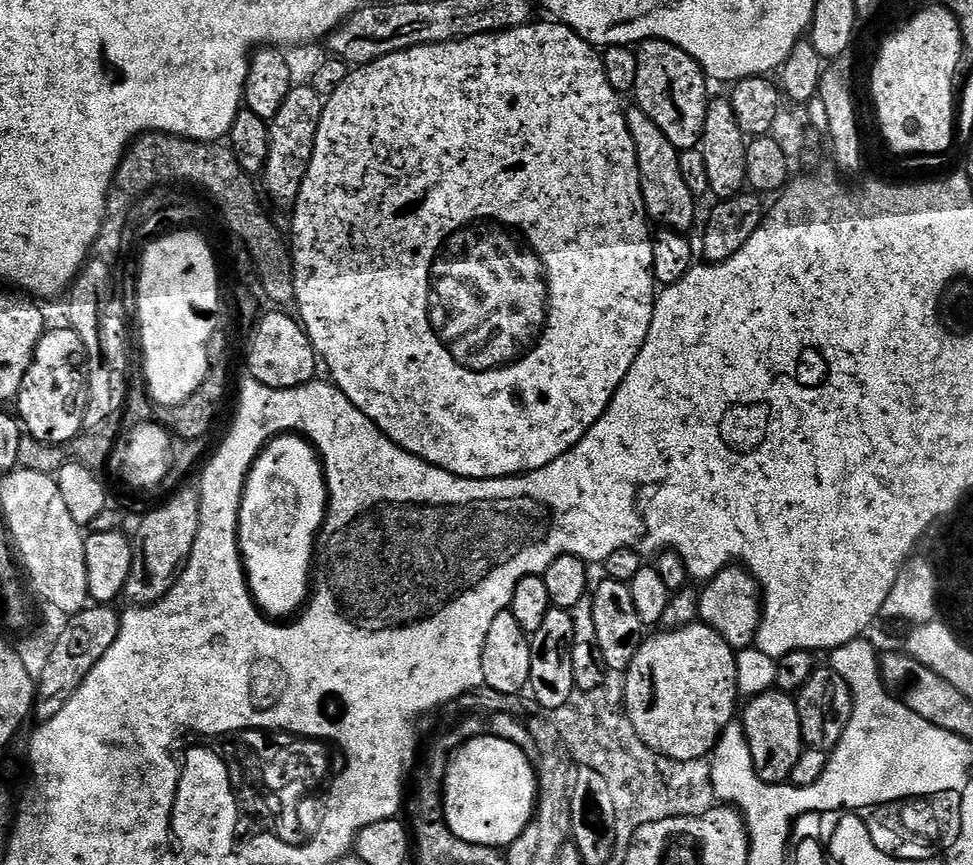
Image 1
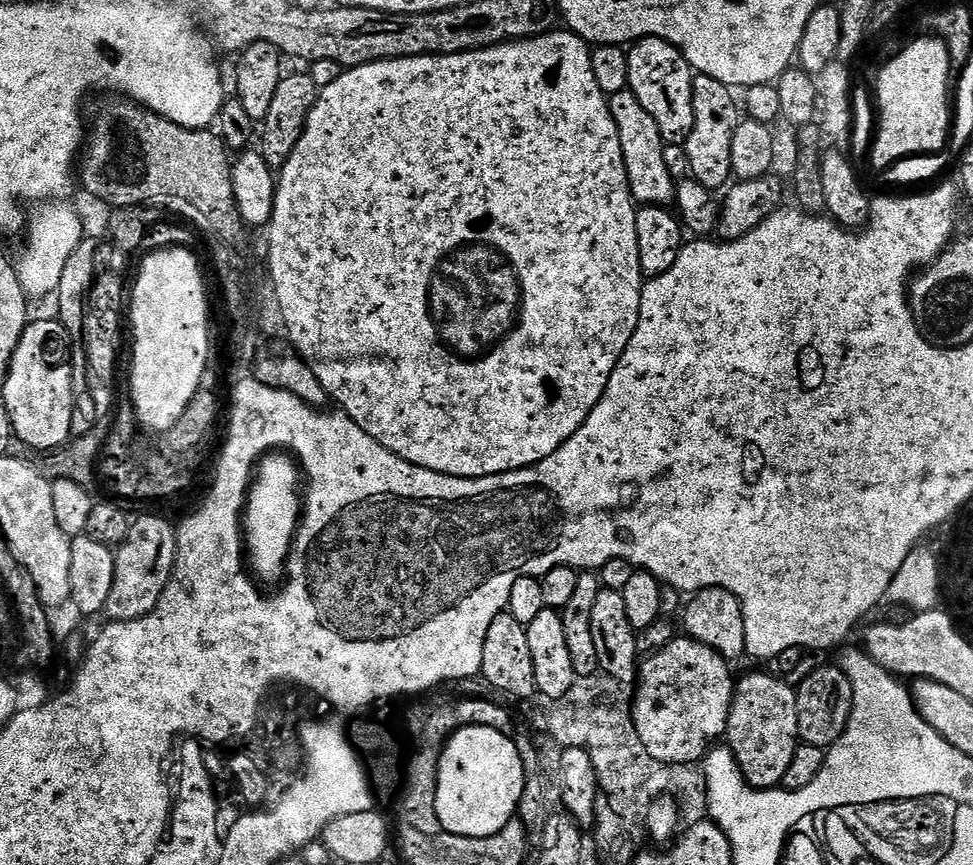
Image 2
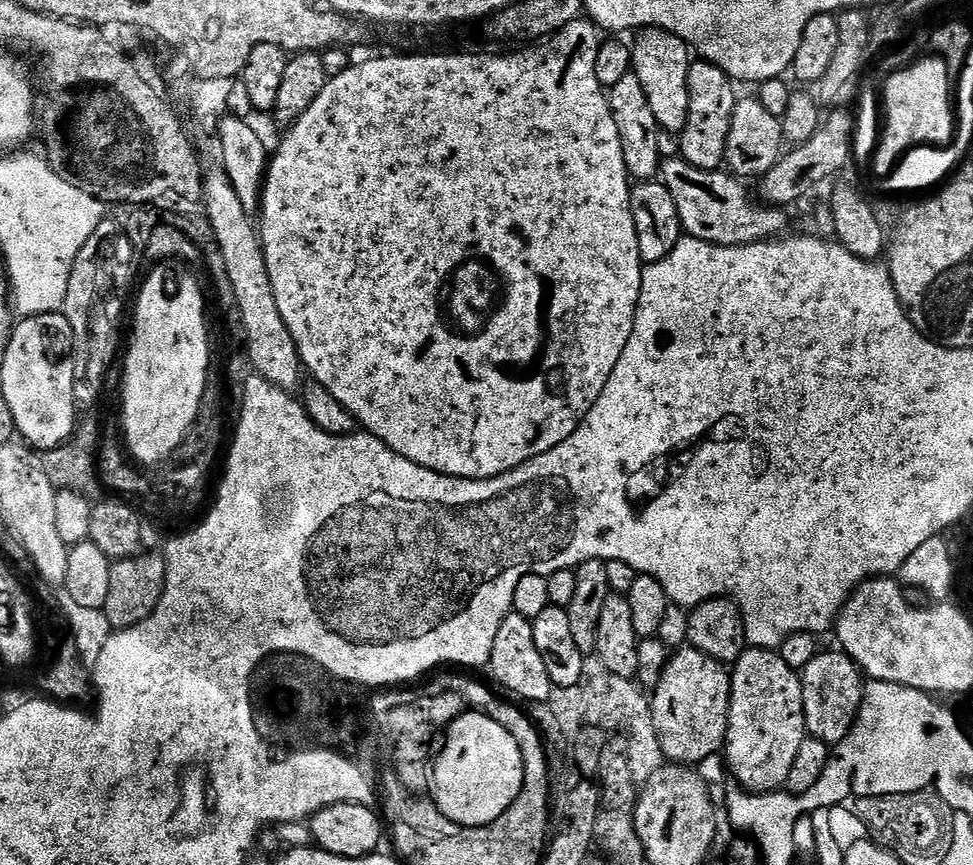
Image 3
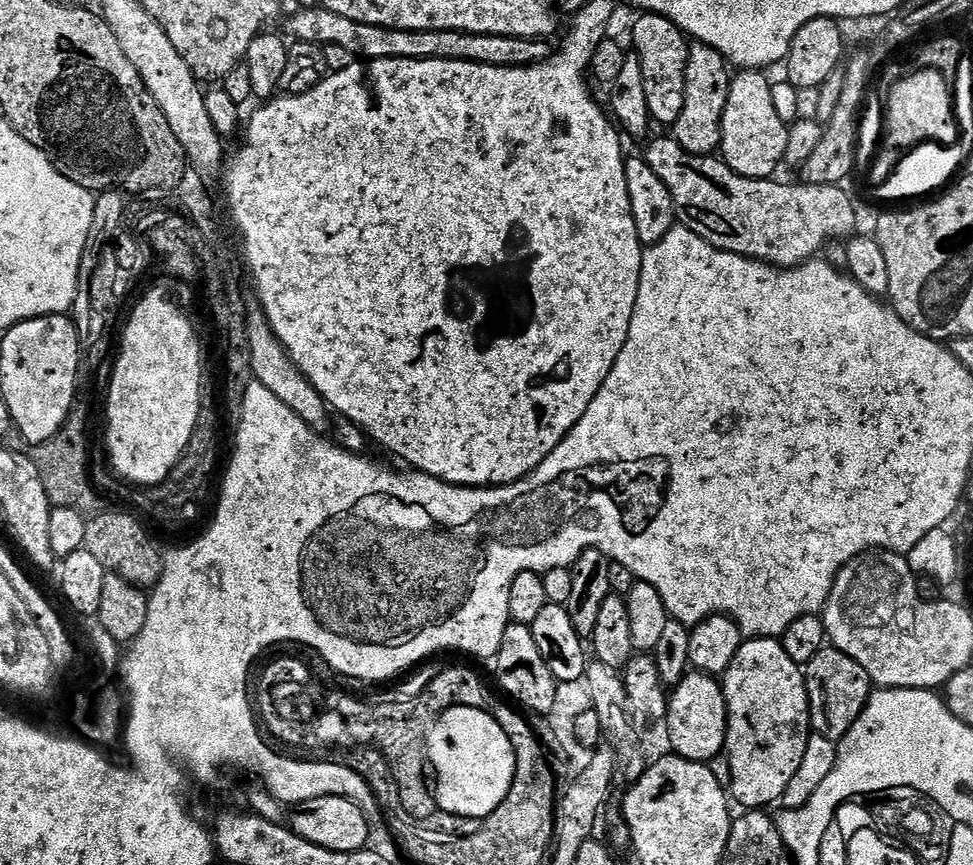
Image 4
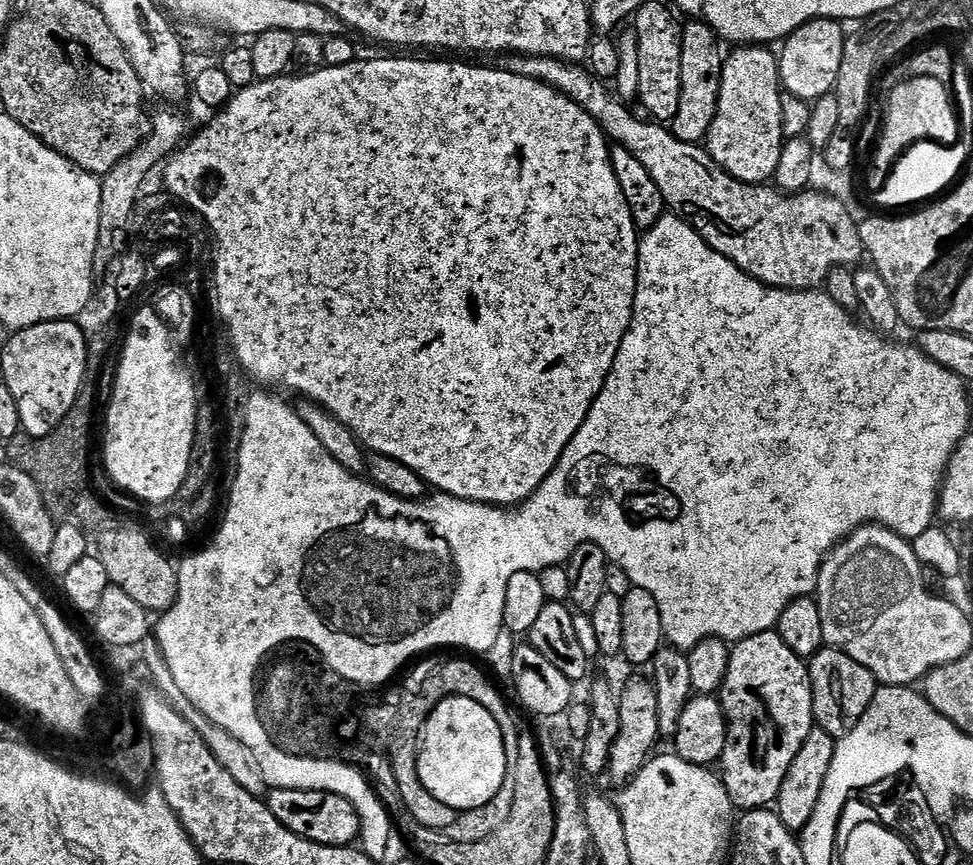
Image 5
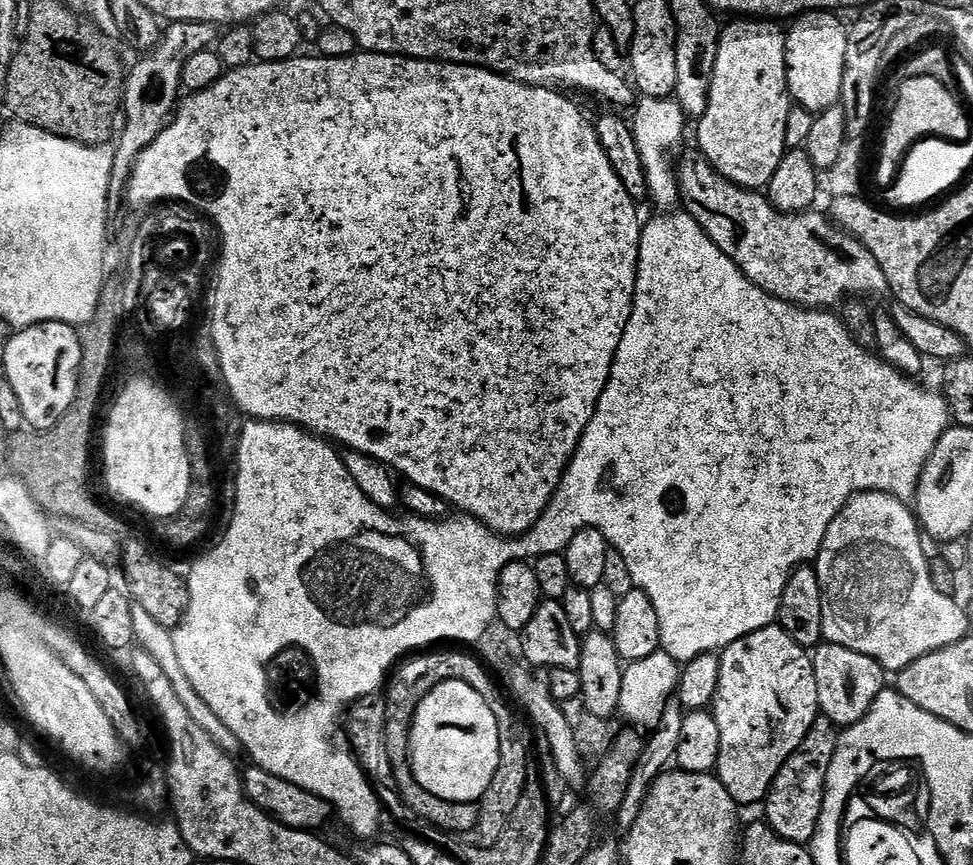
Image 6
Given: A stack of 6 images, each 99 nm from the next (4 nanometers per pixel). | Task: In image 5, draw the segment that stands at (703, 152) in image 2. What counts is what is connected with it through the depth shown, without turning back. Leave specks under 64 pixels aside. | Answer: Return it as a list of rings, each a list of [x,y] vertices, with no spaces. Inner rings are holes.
[[[687,21],[681,29],[682,40],[682,89],[678,112],[671,120],[670,130],[679,141],[700,144],[707,139],[714,114],[717,113],[718,94],[721,93],[721,70],[724,52],[716,32],[704,21]]]

